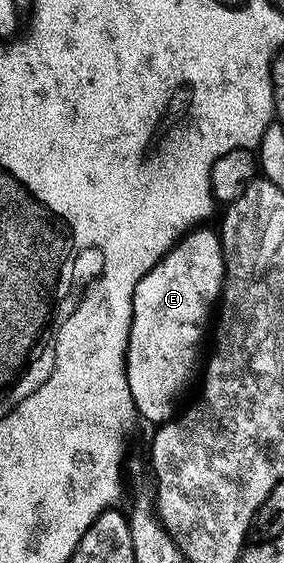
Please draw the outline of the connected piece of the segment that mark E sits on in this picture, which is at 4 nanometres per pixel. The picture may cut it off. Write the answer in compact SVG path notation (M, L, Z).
M198 227L190 229L184 237L181 237L174 245L166 251L163 259L159 263L155 263L155 267L151 267L151 271L147 271L147 275L143 275L143 279L139 279L139 283L135 287L135 295L133 296L133 314L131 315L131 331L129 332L129 342L127 343L127 351L125 352L125 374L127 375L127 383L131 387L131 399L135 403L140 420L153 421L152 423L160 423L168 421L178 412L177 400L181 397L181 392L189 385L189 380L193 377L193 372L198 372L199 361L197 365L197 348L201 345L201 340L206 340L207 329L205 333L205 324L210 324L211 318L215 313L215 306L221 299L221 285L225 281L225 260L223 259L223 247L221 246L221 238L218 230L205 229L209 227Z

